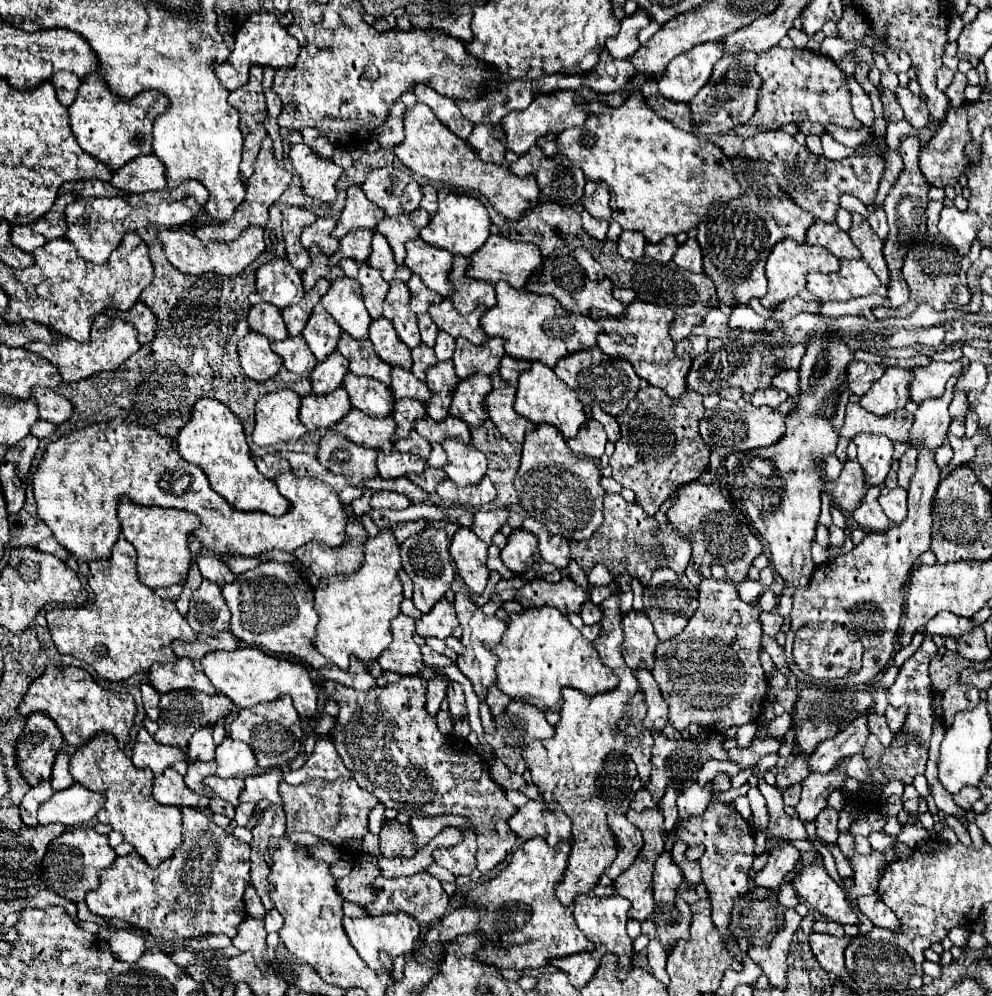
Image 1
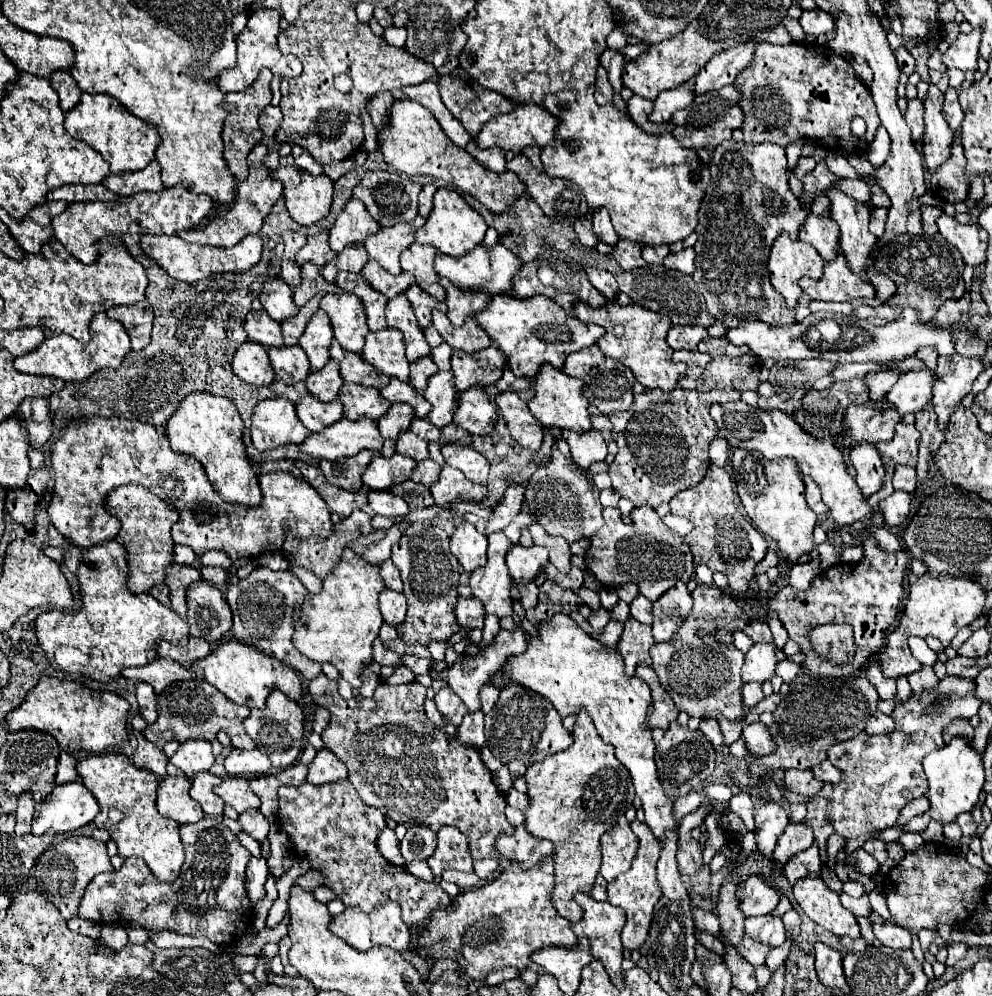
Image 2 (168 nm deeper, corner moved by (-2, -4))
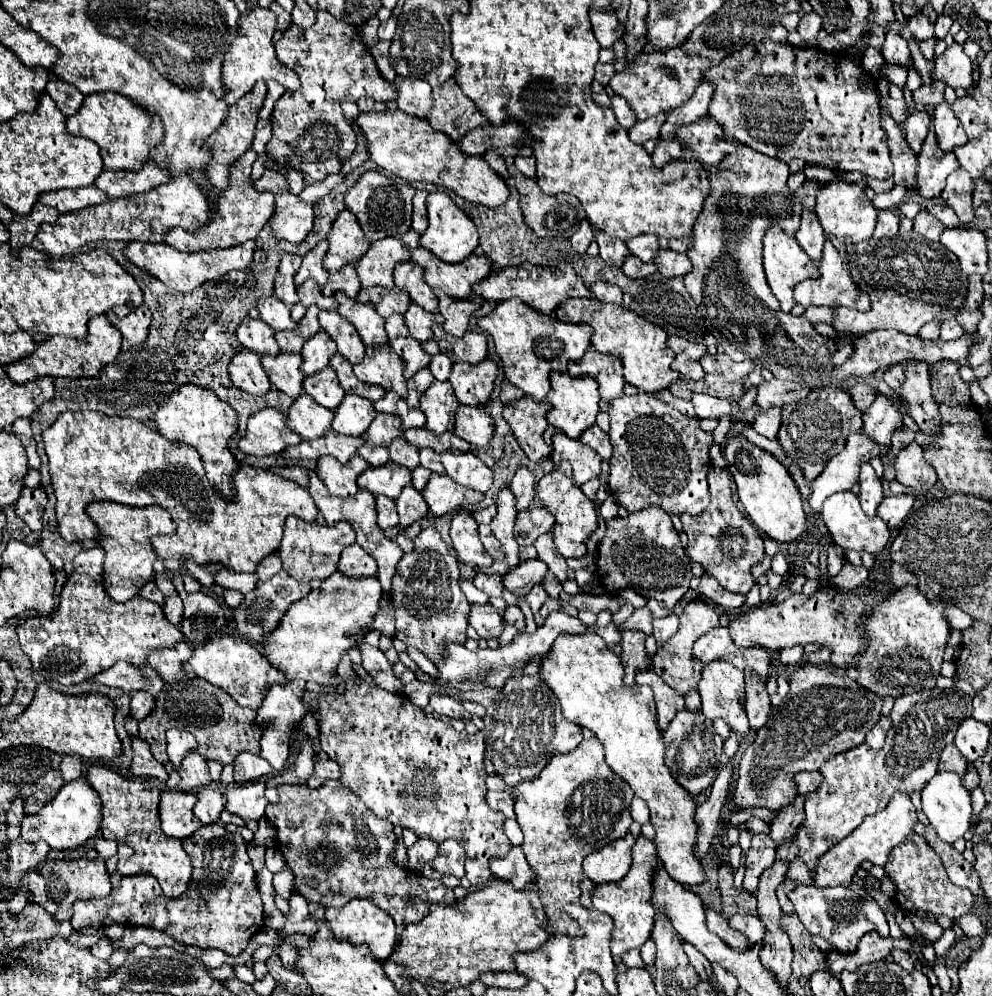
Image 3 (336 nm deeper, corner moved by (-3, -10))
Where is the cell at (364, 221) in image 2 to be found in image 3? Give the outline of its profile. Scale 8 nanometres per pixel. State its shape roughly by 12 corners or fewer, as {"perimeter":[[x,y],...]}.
{"perimeter":[[339,212],[323,266],[331,272],[369,250],[355,216]]}

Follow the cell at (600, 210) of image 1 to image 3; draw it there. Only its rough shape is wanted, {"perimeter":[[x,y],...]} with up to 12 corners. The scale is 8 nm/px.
{"perimeter":[[599,232],[599,256],[621,268],[629,256],[625,242]]}

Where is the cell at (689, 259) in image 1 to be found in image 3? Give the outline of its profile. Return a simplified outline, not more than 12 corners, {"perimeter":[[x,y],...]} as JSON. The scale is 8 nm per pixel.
{"perimeter":[[659,248],[655,264],[663,276],[685,276],[693,268],[685,254]]}

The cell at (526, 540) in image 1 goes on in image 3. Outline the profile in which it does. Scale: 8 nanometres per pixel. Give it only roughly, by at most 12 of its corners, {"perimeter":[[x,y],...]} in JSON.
{"perimeter":[[525,560],[503,576],[515,596],[527,596],[541,584],[547,566]]}

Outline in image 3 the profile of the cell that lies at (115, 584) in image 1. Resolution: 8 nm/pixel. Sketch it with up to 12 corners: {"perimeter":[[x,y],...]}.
{"perimeter":[[83,550],[45,616],[17,626],[33,670],[63,686],[183,636],[163,608],[103,590]]}

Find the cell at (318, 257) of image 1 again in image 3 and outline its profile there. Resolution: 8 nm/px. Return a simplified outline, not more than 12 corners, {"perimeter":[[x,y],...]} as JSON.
{"perimeter":[[313,282],[297,288],[299,302],[307,308],[331,308],[333,300],[325,298]]}

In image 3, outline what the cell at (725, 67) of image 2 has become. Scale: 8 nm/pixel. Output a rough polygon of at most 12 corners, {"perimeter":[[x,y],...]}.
{"perimeter":[[701,82],[681,108],[667,114],[659,138],[675,138],[679,126],[707,114],[713,86]]}

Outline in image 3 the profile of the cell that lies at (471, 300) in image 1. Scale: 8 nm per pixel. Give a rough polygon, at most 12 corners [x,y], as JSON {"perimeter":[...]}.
{"perimeter":[[441,290],[439,314],[443,330],[463,336],[477,304],[457,300]]}

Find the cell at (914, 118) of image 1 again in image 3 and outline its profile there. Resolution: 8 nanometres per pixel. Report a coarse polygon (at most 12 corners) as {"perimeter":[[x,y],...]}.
{"perimeter":[[915,112],[903,126],[915,154],[929,132],[931,116]]}

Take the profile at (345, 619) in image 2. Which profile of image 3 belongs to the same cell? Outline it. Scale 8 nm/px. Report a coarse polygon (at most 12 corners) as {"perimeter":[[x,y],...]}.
{"perimeter":[[335,572],[291,604],[261,652],[335,686],[379,610],[377,578]]}

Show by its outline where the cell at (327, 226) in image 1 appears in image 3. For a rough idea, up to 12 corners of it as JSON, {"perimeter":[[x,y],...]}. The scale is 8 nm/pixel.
{"perimeter":[[323,240],[303,258],[295,284],[313,278],[327,282],[323,268],[327,242]]}

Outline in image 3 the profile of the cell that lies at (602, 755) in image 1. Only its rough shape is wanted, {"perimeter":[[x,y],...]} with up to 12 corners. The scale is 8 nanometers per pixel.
{"perimeter":[[597,738],[513,792],[549,934],[583,858],[627,834],[633,790]]}

